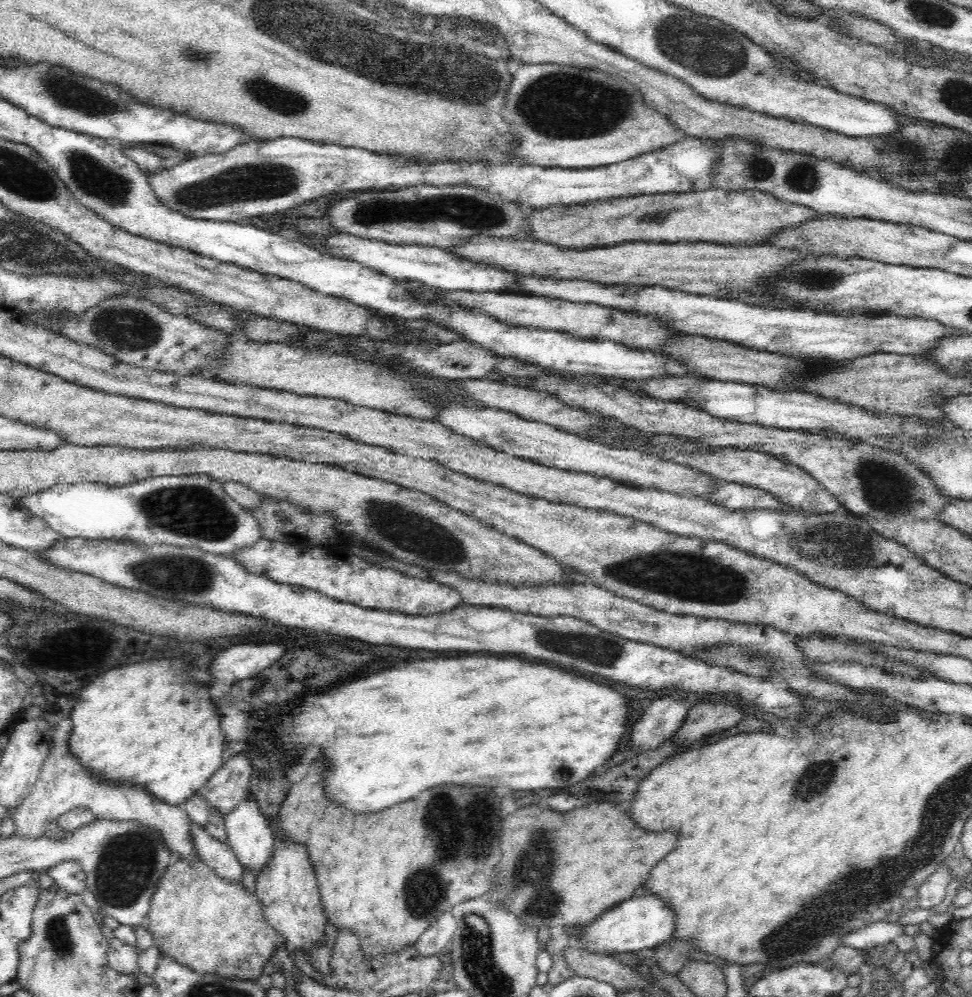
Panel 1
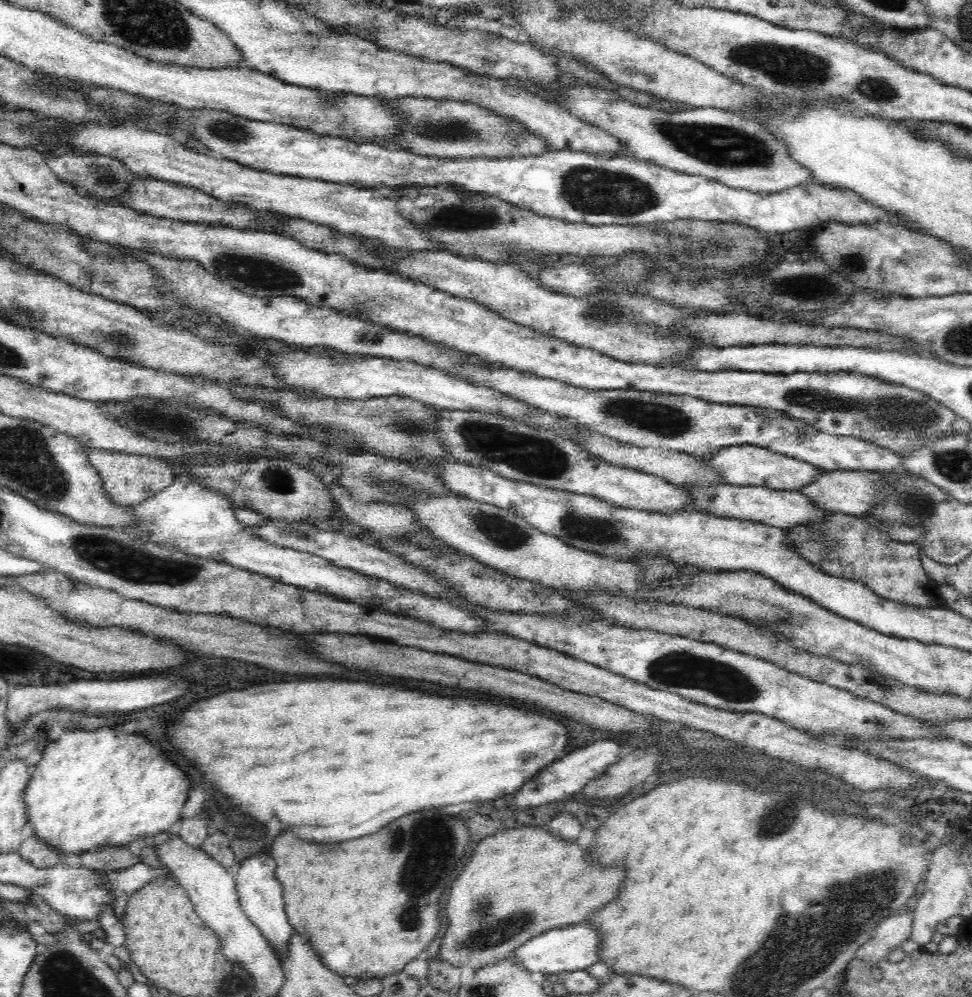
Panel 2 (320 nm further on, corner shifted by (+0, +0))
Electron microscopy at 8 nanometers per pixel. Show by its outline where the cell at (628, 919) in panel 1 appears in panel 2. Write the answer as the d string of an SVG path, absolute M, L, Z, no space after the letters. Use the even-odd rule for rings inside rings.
M583 921L575 925L554 928L538 937L530 938L528 942L513 950L509 958L514 965L522 965L535 978L559 972L584 970L598 962L598 937L599 934L595 932L594 927Z

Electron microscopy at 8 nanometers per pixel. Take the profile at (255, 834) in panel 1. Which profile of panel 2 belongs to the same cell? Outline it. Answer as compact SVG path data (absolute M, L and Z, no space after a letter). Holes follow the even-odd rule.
M266 852L260 854L260 856L248 858L248 860L237 864L234 870L235 887L246 916L258 928L262 937L269 942L276 958L280 962L284 962L289 955L289 940L294 936L294 930L287 920L282 885L274 877L274 870L276 870L276 864L271 859L270 854L266 854Z

